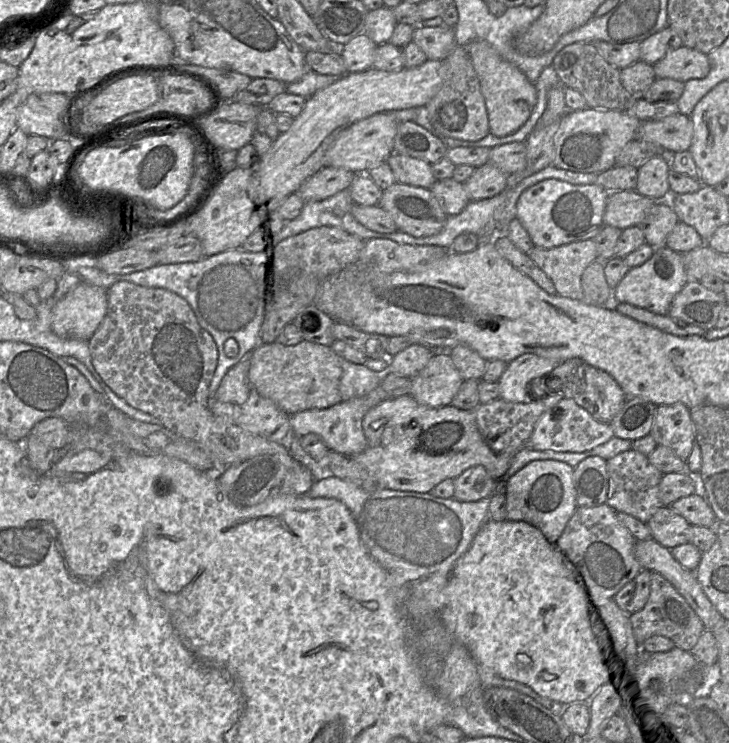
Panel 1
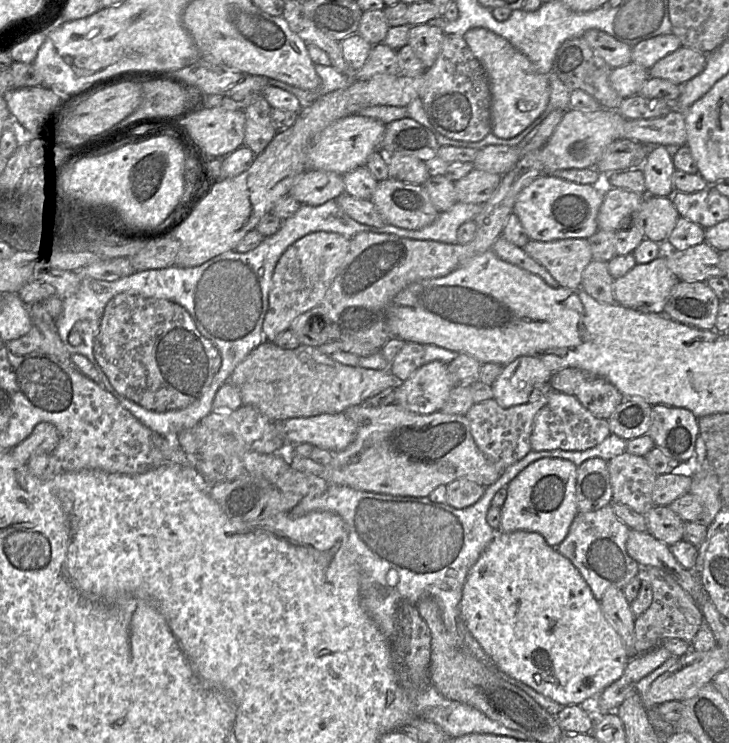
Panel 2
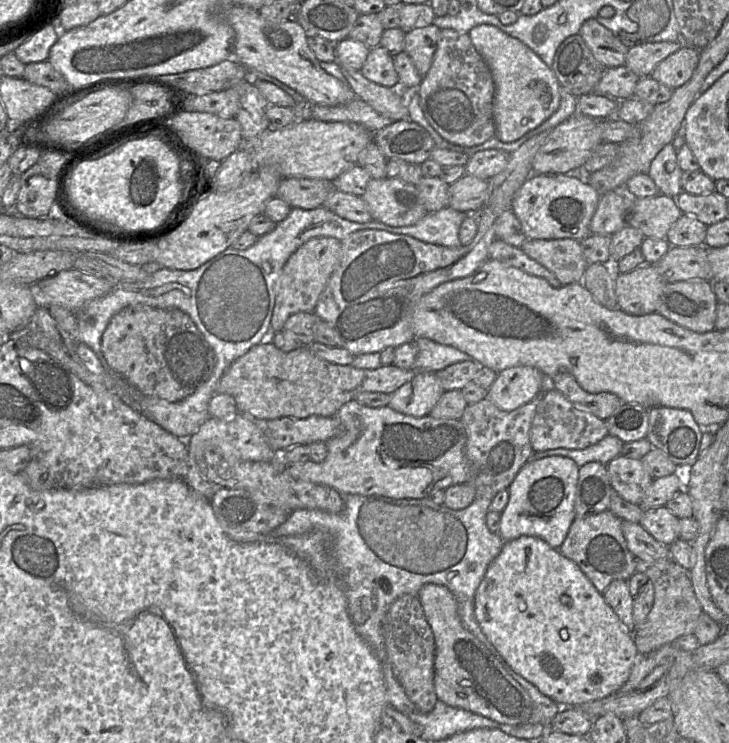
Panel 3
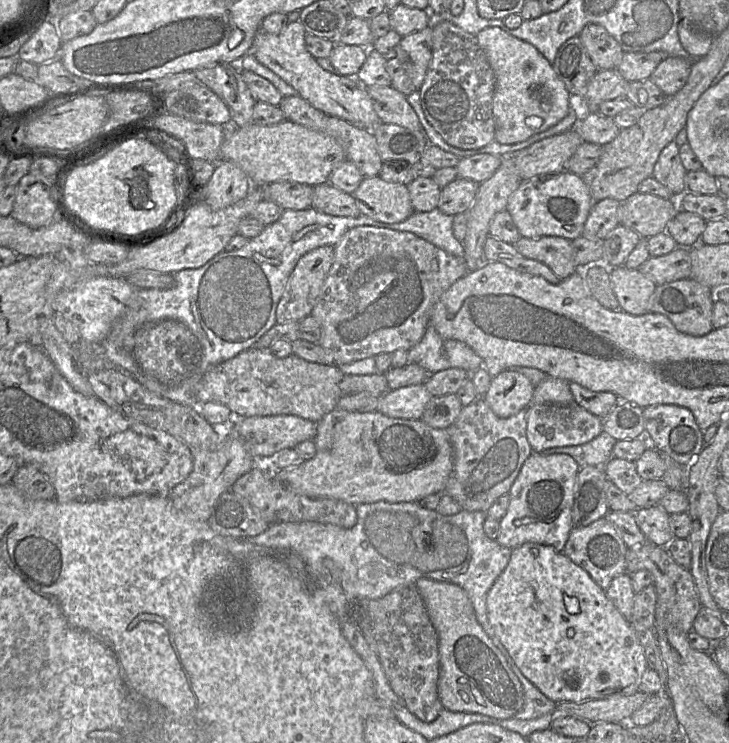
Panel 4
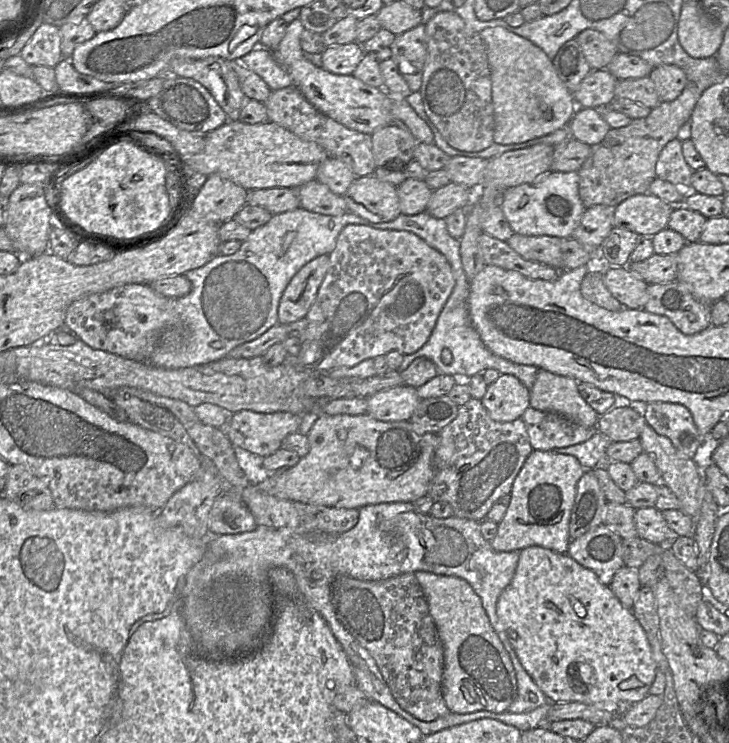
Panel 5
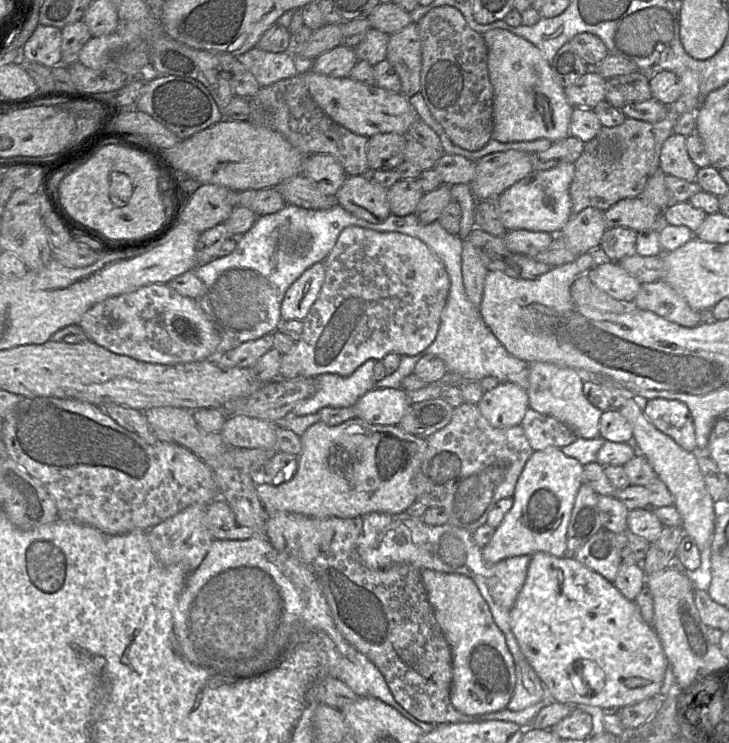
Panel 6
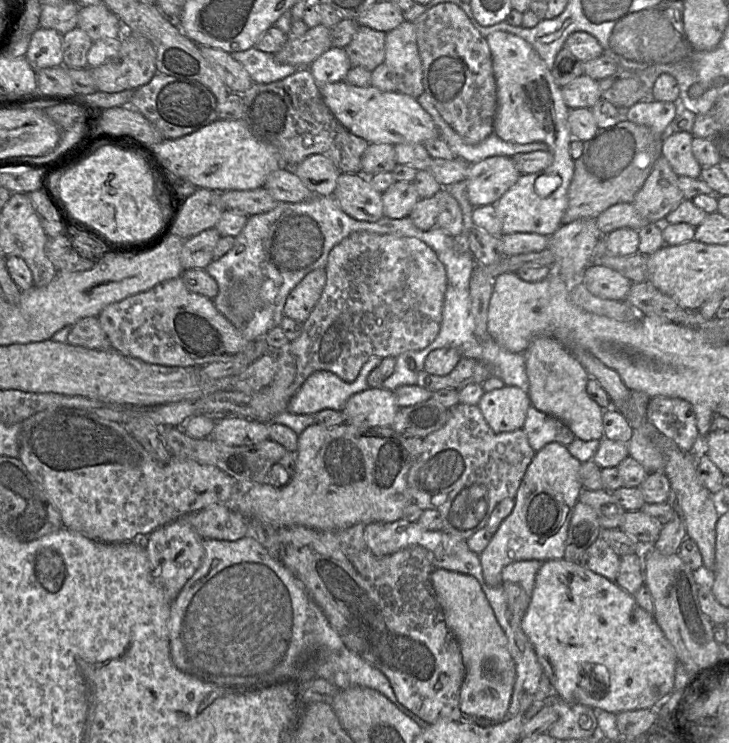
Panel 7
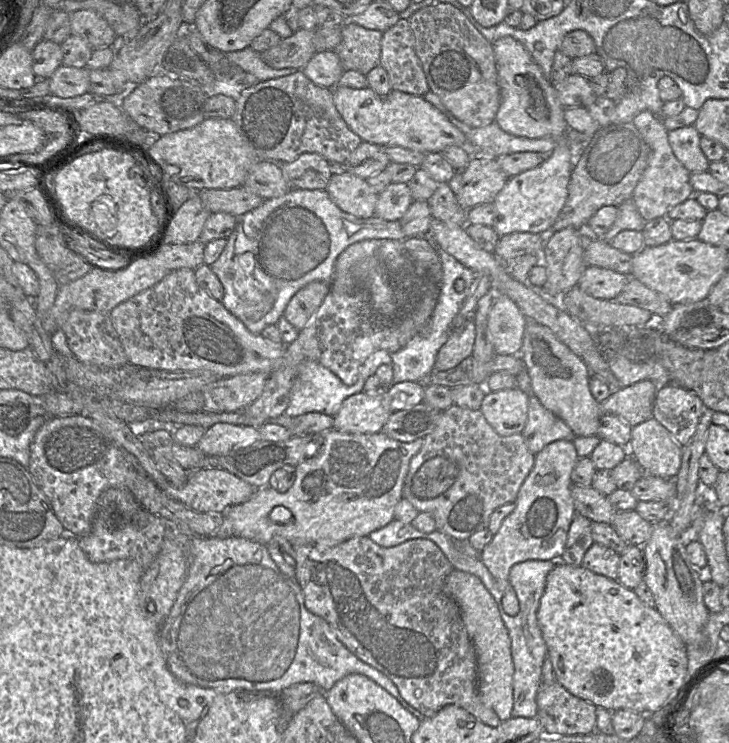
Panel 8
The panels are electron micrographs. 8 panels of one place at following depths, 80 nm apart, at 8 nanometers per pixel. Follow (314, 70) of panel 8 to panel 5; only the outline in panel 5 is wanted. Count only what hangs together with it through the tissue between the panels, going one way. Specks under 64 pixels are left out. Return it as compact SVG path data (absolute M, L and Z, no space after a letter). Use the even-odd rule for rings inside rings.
M351 42L326 47L322 52L322 68L339 75L351 75L364 56L362 45Z

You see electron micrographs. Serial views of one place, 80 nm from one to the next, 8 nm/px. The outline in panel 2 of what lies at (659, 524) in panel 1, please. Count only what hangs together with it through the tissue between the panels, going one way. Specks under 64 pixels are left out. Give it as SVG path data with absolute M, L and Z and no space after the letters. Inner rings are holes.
M654 506L646 515L647 531L671 546L683 540L685 521L669 506Z

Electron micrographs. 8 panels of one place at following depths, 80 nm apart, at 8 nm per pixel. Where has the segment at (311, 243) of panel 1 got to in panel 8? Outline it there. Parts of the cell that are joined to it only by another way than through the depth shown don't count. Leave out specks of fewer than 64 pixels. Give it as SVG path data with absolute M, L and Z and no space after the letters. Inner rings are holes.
M324 281L307 284L290 299L283 316L300 331L316 313L330 288L330 284Z

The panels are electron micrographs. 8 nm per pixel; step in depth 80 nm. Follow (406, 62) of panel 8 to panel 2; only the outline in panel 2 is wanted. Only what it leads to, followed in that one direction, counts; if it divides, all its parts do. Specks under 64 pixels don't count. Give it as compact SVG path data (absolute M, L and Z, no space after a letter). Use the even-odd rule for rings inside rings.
M419 24L410 26L408 45L422 61L426 70L436 61L445 33L438 25Z

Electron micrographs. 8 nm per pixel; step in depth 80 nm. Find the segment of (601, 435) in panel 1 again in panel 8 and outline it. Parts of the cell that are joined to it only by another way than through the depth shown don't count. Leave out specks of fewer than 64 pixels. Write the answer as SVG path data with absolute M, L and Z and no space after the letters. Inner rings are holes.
M531 394L528 405L528 417L521 434L526 441L528 449L534 455L553 441L573 441L575 438L571 428L562 419L547 410Z

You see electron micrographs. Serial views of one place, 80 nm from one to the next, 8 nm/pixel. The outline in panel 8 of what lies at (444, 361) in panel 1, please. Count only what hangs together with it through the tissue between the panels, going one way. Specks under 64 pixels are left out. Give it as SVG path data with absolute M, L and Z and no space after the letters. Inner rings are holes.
M365 391L347 397L334 415L334 427L347 433L376 433L382 431L391 410L385 396Z

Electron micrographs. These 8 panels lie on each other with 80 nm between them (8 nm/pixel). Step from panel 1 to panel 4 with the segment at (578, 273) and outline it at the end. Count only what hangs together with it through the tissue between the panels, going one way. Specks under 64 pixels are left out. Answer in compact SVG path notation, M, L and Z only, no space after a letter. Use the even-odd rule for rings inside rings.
M558 236L521 237L513 247L524 257L548 266L561 280L579 270L575 261L575 251L569 239Z

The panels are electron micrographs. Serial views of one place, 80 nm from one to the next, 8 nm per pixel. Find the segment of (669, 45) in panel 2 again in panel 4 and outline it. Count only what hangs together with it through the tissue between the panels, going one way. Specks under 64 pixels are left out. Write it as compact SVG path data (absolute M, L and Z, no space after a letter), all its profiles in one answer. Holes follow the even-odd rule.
M660 51L624 53L616 70L628 82L645 80L668 57L666 53Z

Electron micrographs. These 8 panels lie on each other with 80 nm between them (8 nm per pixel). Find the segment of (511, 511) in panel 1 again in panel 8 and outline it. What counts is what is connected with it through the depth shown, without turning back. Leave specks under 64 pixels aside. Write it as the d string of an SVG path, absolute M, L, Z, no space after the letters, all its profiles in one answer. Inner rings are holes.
M571 440L553 441L535 454L534 465L519 489L514 510L480 552L480 560L494 577L500 591L504 592L510 585L509 571L514 564L526 560L561 559L576 514L571 494L571 473L578 459Z

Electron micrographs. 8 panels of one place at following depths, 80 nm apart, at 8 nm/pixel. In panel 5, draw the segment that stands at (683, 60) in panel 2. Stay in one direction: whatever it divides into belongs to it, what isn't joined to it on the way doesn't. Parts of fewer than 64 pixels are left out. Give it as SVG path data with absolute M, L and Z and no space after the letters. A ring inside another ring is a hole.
M672 64L653 68L649 77L654 82L660 100L664 102L675 100L688 84L685 72Z

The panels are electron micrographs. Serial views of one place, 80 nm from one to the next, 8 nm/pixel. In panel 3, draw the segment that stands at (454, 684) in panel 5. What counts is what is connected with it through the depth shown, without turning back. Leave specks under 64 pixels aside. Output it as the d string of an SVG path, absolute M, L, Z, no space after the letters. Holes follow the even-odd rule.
M427 583L417 596L434 635L434 688L438 699L498 723L528 724L534 713L530 695L509 674L508 665L496 650L490 650L464 627L452 592L443 585Z

